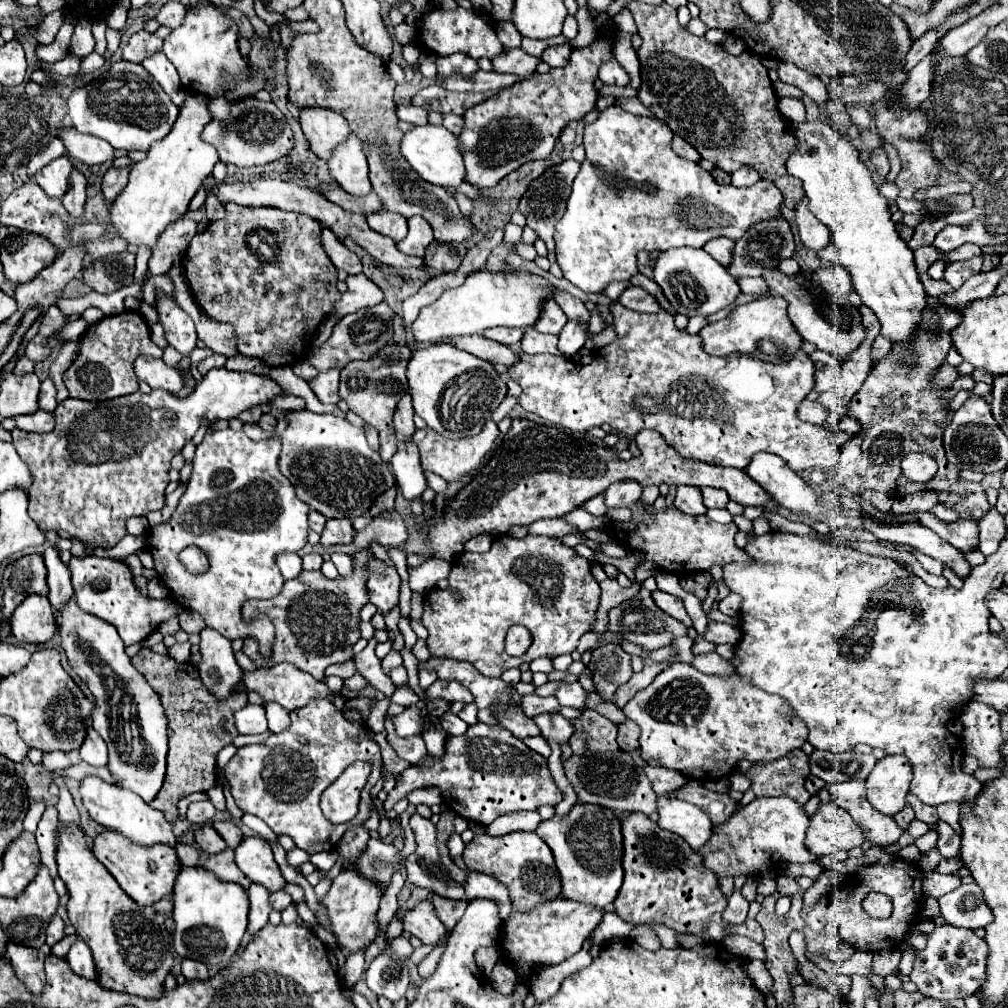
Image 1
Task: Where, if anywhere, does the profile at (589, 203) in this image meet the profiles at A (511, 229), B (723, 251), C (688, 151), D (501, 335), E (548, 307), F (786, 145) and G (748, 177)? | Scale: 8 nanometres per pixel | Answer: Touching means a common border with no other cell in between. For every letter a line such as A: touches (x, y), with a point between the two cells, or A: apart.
A: apart
B: touches (718, 237)
C: touches (679, 155)
D: apart
E: apart
F: touches (776, 187)
G: touches (745, 186)

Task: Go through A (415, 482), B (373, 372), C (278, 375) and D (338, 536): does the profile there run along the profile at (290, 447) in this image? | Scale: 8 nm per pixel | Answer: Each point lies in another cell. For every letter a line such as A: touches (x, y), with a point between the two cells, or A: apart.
A: touches (393, 474)
B: touches (382, 458)
C: touches (325, 413)
D: touches (340, 518)

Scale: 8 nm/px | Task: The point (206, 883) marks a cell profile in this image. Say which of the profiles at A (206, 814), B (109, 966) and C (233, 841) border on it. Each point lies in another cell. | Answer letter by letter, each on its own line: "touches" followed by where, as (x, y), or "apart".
A: apart
B: touches (172, 946)
C: apart

